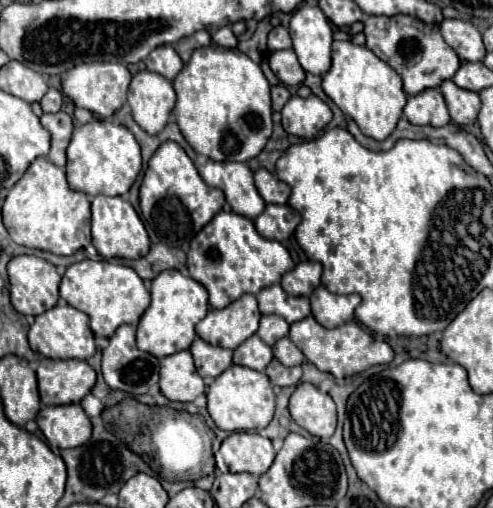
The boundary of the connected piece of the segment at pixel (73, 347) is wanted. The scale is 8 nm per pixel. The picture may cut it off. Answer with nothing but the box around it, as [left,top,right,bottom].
[28,306,96,360]

